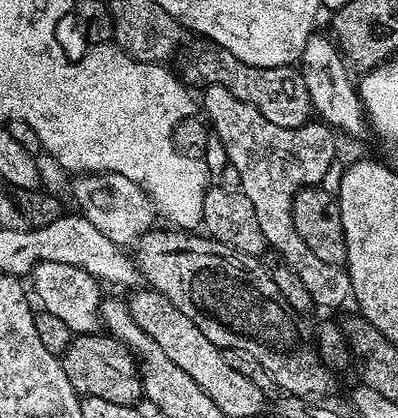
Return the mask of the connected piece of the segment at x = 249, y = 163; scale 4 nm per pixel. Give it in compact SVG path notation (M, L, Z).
M208 85L204 89L203 112L209 115L212 135L217 136L227 152L229 166L239 172L239 191L255 206L255 218L263 229L263 238L272 251L277 252L311 294L314 305L320 308L337 308L350 303L353 287L348 271L335 264L324 264L307 250L307 242L299 238L291 214L295 194L301 188L311 188L322 183L337 156L334 129L324 122L310 122L301 128L284 128L267 122L255 106L239 102L231 90L223 86Z

